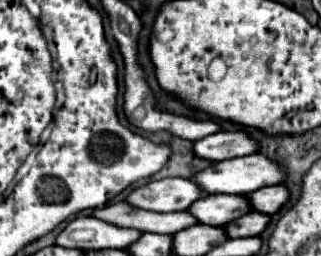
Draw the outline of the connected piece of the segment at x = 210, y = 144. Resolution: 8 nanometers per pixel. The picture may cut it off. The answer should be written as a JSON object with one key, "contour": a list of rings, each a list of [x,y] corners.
{"contour":[[[217,132],[193,144],[193,152],[201,160],[209,160],[209,162],[247,156],[255,150],[257,150],[257,142],[251,140],[245,132]]]}

